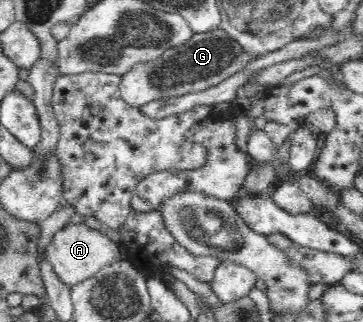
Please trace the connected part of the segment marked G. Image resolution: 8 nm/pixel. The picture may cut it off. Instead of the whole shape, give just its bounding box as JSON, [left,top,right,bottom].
[119,28,256,108]

